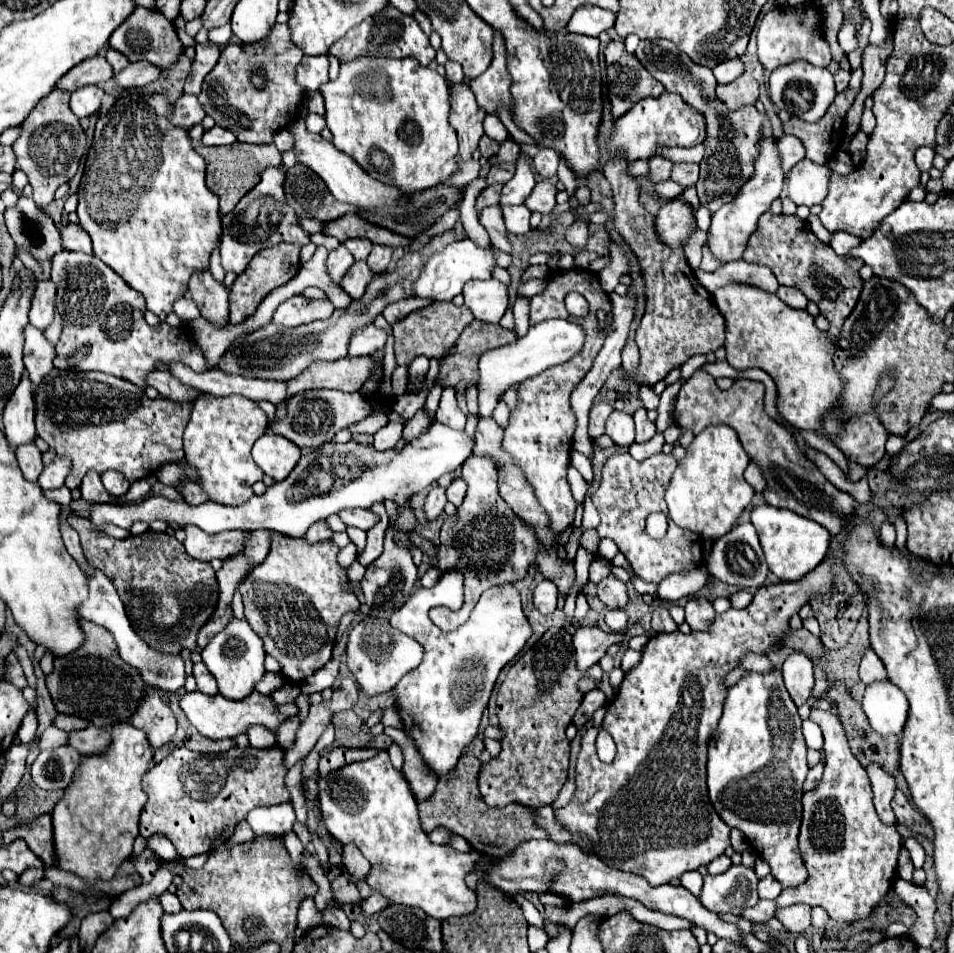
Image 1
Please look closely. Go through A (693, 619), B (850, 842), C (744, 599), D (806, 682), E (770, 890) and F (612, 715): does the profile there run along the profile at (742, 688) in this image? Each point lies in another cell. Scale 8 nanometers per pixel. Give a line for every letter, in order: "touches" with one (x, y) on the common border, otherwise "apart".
A: apart
B: touches (798, 847)
C: apart
D: touches (787, 690)
E: touches (776, 880)
F: touches (706, 765)

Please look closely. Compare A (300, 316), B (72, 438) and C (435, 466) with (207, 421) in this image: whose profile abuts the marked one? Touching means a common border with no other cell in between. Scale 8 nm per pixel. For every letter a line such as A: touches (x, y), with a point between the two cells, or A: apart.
A: apart
B: touches (184, 429)
C: touches (230, 506)

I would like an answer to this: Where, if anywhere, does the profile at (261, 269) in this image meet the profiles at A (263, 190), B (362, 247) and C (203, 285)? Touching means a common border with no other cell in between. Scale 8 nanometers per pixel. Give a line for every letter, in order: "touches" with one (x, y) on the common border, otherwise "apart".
A: touches (264, 249)
B: apart
C: touches (228, 305)

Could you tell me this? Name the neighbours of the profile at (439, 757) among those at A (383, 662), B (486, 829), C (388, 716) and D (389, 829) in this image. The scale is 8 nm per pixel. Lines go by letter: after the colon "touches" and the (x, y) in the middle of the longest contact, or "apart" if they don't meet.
A: touches (413, 639)
B: touches (451, 770)
C: touches (398, 716)
D: apart

